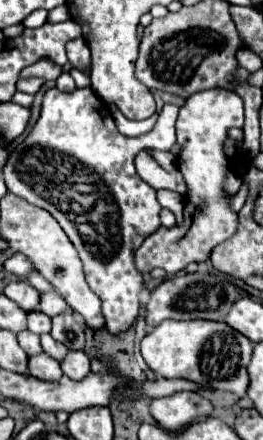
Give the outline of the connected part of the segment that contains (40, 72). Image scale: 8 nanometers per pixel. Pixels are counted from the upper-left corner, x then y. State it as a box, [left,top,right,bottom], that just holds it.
[19,60,61,82]

